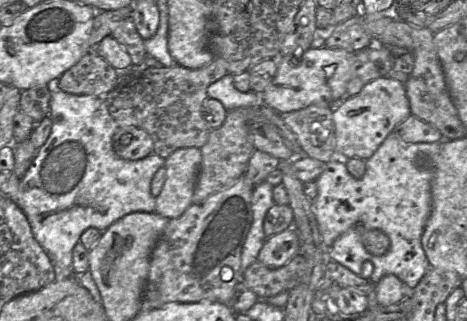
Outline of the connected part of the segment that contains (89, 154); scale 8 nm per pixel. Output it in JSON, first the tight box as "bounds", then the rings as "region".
{"bounds":[16,82,165,277],"region":[[[57,82],[48,84],[52,92],[51,133],[20,181],[16,205],[25,214],[34,238],[50,257],[60,277],[68,277],[73,273],[73,248],[86,229],[93,227],[102,233],[130,213],[155,212],[156,198],[151,194],[151,181],[159,168],[165,168],[165,159],[155,153],[135,161],[119,158],[112,148],[112,137],[119,126],[109,113],[107,101],[103,97],[59,91]]]}

